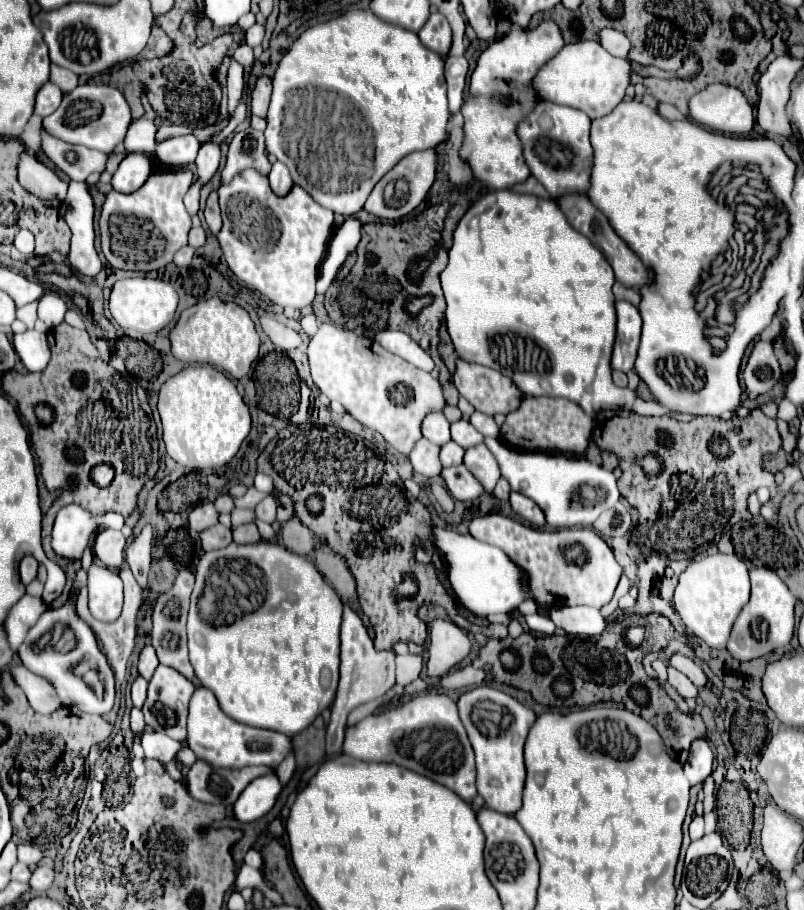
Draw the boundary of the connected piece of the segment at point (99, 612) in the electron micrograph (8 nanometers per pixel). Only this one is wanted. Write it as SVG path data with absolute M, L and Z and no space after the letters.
M91 564L87 570L89 610L97 620L113 622L123 606L123 582L119 574L107 566Z

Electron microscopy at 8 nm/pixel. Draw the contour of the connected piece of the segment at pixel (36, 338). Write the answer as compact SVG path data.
M35 328L13 336L13 348L29 372L39 372L49 362L47 334Z

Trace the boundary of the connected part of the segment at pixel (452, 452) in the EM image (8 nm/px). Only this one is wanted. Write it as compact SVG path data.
M451 440L451 442L447 442L447 444L441 446L441 464L445 468L447 466L457 466L457 464L463 462L463 454L465 454L465 450Z

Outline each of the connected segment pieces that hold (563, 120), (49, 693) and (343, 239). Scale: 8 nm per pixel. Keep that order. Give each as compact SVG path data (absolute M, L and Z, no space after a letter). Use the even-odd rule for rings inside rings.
M537 102L535 108L517 124L517 136L523 144L527 166L551 196L557 198L565 192L587 192L593 160L589 126L591 120L585 112L553 102Z
M15 664L9 668L13 682L27 694L29 704L33 706L35 712L39 714L51 714L59 708L59 700L55 696L53 686L39 676L33 676L27 668L23 668L21 664Z
M347 218L335 230L335 234L329 240L329 248L327 248L325 260L321 264L321 274L325 274L325 276L333 274L333 280L335 280L339 266L345 262L345 258L355 250L357 242L359 242L359 228L361 228L359 220Z

